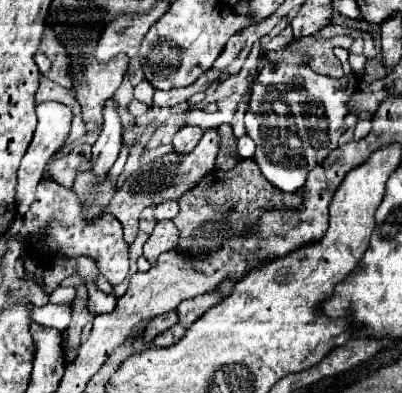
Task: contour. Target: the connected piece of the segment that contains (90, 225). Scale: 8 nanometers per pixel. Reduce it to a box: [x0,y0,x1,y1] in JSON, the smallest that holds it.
[19,177,129,285]

